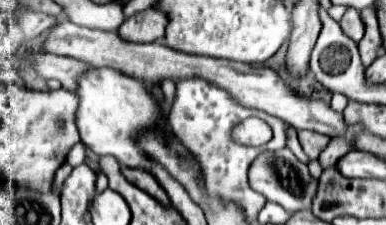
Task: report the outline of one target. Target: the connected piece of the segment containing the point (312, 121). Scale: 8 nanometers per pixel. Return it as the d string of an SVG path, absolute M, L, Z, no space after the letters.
M69 20L61 22L55 26L45 40L45 50L51 54L59 56L71 56L77 60L83 60L91 64L93 68L113 68L119 70L131 78L143 80L147 86L159 86L163 80L173 80L179 84L181 80L187 78L201 78L225 92L231 92L235 100L245 106L245 108L255 108L263 110L271 116L281 118L285 124L291 124L297 130L313 130L319 134L325 134L329 138L335 138L345 132L343 116L333 112L329 104L317 98L299 98L295 96L289 86L283 84L283 80L273 72L271 68L265 66L251 66L243 62L231 62L231 60L219 60L219 58L209 58L209 56L193 56L185 52L177 52L167 48L161 42L151 42L151 44L133 44L125 42L119 38L117 32L105 32L105 30L91 30L77 26Z

